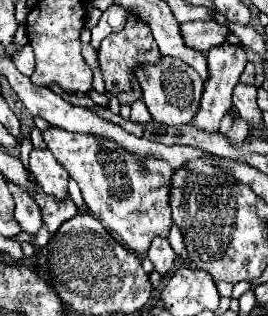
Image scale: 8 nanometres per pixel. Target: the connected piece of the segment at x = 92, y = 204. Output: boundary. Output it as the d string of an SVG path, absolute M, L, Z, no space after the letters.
M57 126L43 130L43 140L69 176L79 184L89 212L105 224L109 234L119 240L121 246L145 254L155 236L169 236L173 226L169 208L173 168L169 168L169 164L115 164L115 158L105 154L105 138L65 132Z

